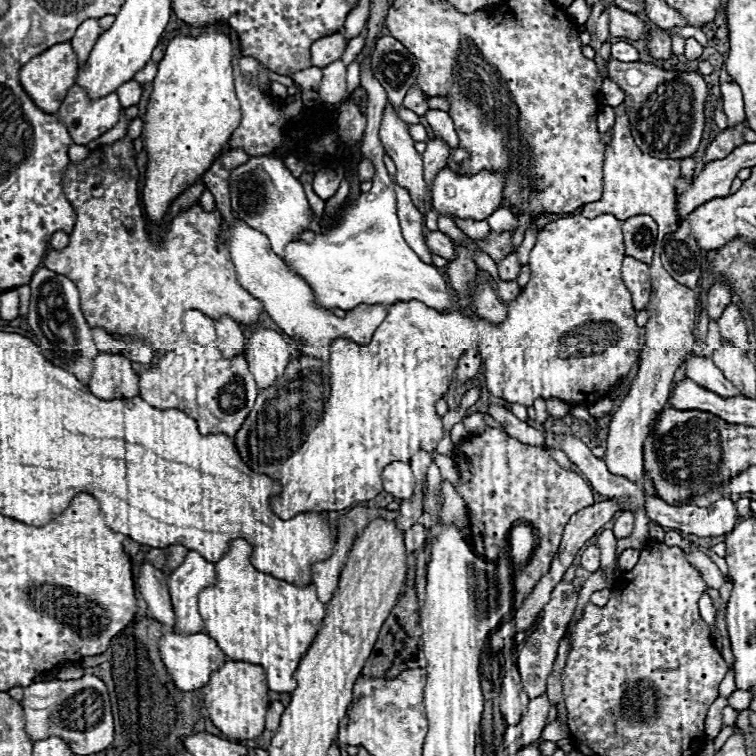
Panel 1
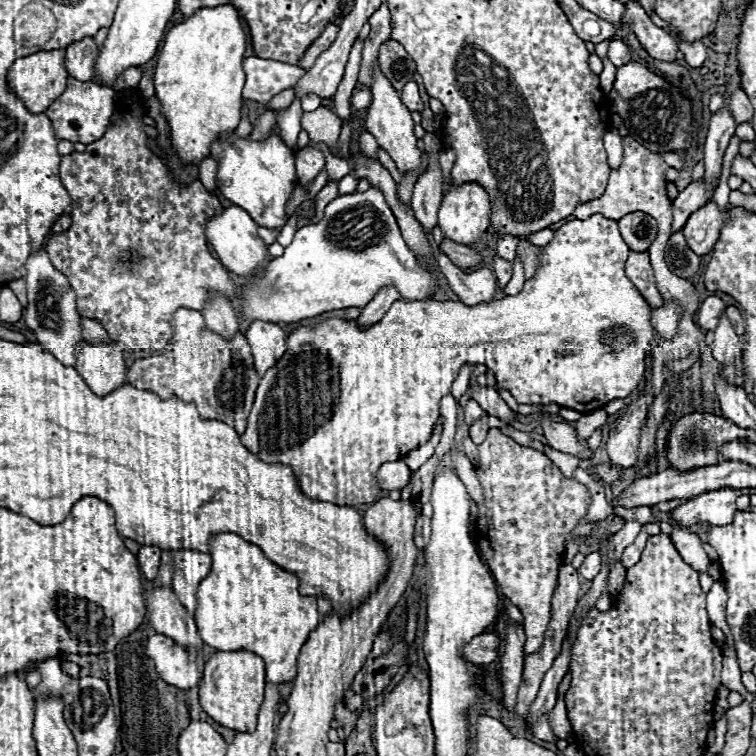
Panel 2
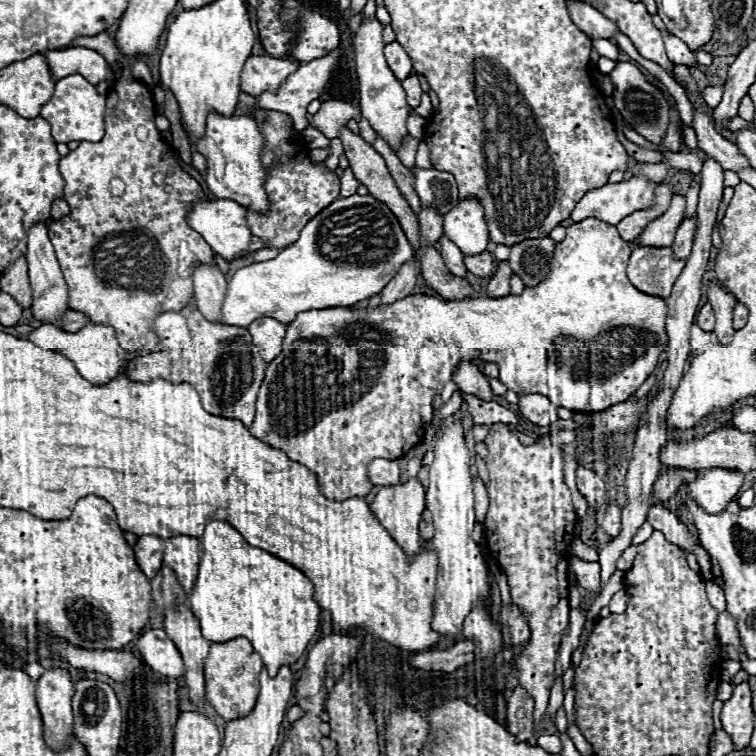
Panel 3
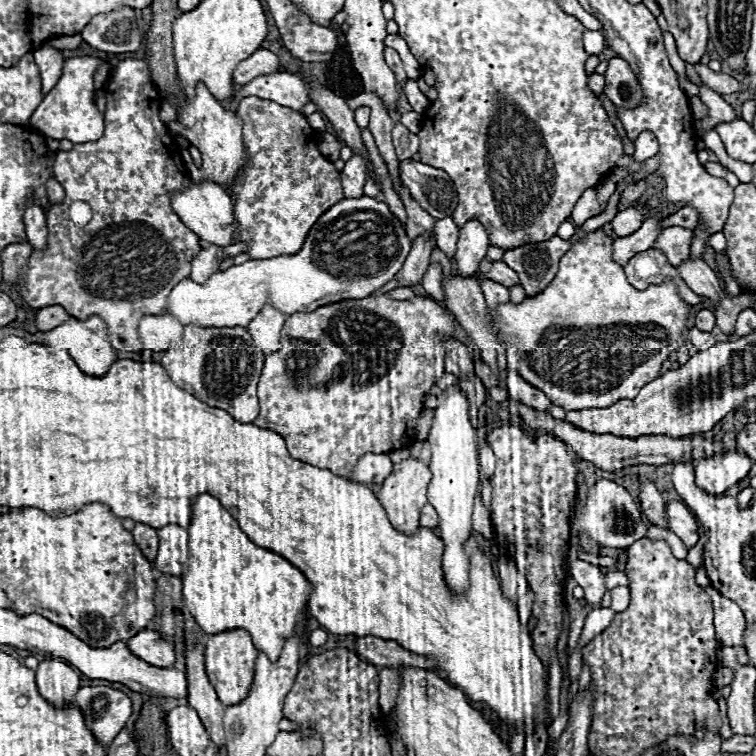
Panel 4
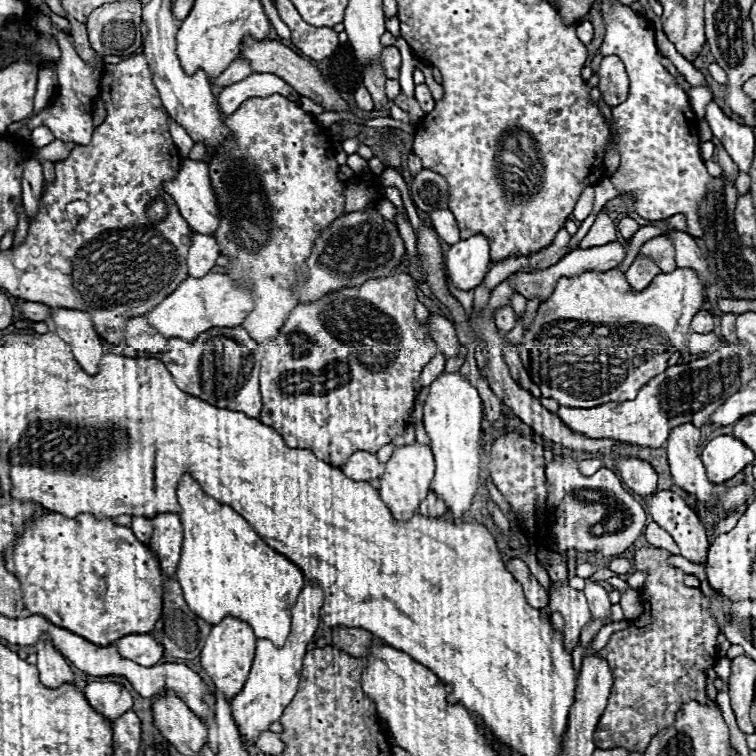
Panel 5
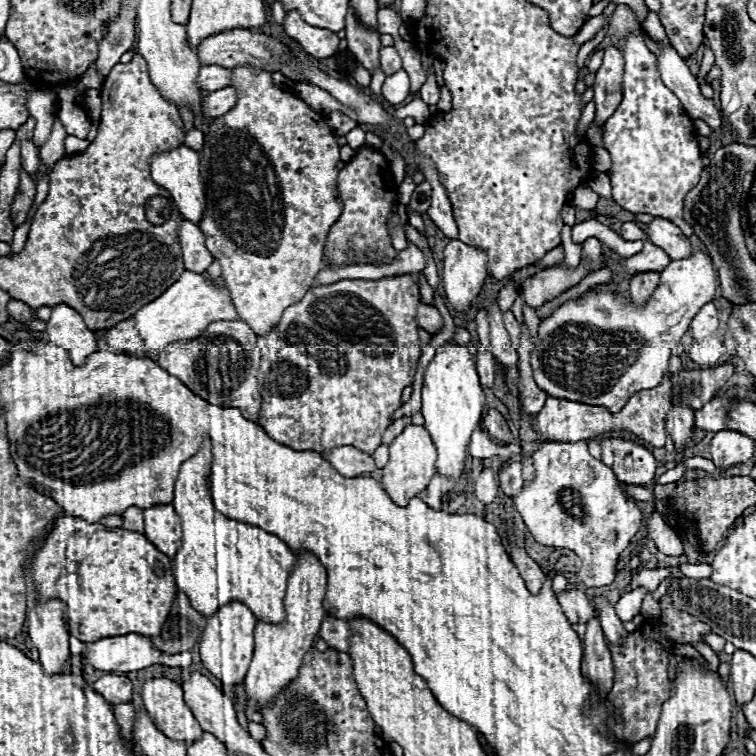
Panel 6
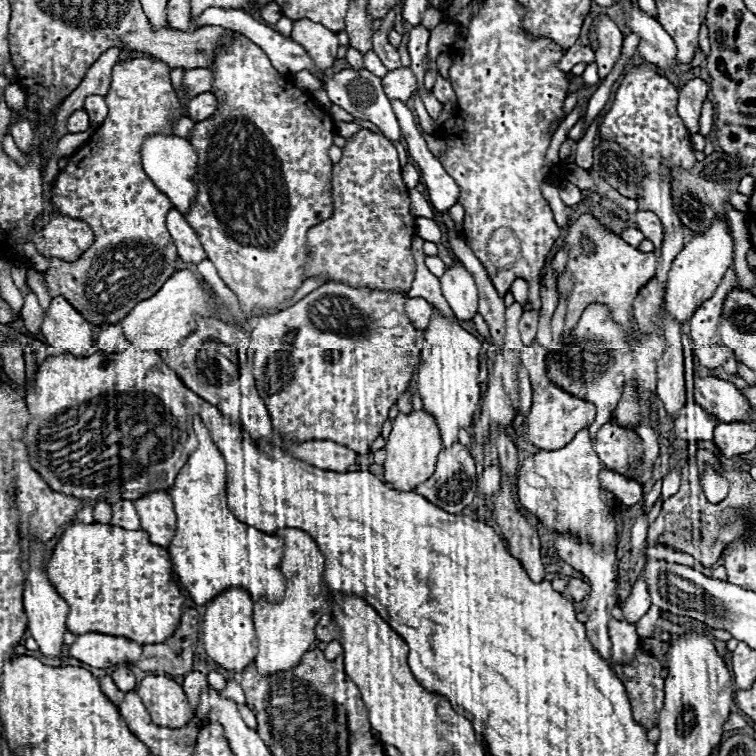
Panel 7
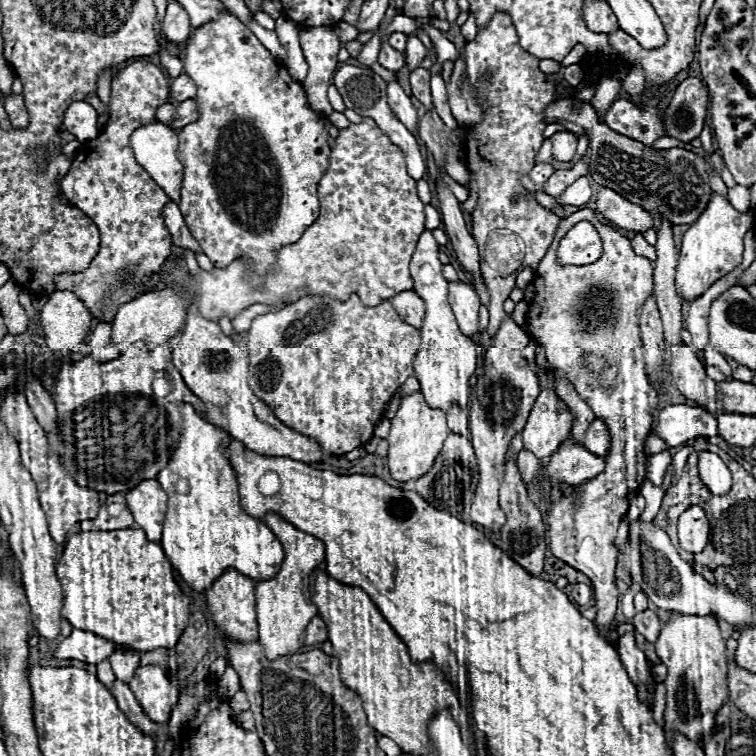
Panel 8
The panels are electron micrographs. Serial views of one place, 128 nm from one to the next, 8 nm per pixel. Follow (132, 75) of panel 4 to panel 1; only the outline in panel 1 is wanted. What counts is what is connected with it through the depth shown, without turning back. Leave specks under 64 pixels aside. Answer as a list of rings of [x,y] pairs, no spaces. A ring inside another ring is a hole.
[[[132,140],[98,144],[82,162],[68,162],[64,174],[64,194],[74,206],[78,220],[70,232],[70,244],[64,250],[48,250],[44,266],[70,278],[80,290],[80,306],[90,326],[100,326],[116,338],[132,338],[150,344],[158,356],[172,352],[182,334],[184,310],[202,310],[210,318],[232,316],[236,322],[252,324],[262,312],[262,302],[254,298],[236,280],[234,266],[228,262],[228,250],[220,240],[220,210],[206,212],[200,204],[180,210],[172,222],[160,230],[152,228],[140,206],[140,172],[136,168],[136,150]]]

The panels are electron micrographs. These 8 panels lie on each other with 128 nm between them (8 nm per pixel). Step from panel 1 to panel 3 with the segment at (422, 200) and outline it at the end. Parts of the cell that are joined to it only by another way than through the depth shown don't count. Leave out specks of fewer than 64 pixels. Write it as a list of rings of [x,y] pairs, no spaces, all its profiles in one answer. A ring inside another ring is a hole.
[[[366,16],[362,18],[356,34],[352,34],[352,46],[354,46],[354,62],[356,62],[356,72],[358,72],[358,82],[360,82],[360,106],[362,106],[362,116],[368,118],[372,128],[396,150],[400,140],[406,134],[406,118],[408,118],[408,104],[406,104],[406,94],[404,88],[400,86],[400,80],[392,74],[384,60],[384,40],[382,40],[382,24],[378,18],[368,20]]]

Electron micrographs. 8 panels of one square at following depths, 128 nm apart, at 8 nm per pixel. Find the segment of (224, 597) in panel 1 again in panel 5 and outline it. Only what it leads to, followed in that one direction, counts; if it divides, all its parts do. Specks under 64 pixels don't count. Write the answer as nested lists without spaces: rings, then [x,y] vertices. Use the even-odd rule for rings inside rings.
[[[190,474],[180,478],[178,502],[182,508],[180,520],[184,528],[184,544],[174,578],[180,582],[184,600],[188,602],[190,610],[204,618],[208,624],[218,624],[222,618],[232,614],[246,620],[258,638],[268,638],[276,646],[284,646],[290,634],[290,608],[294,606],[296,596],[304,586],[302,570],[286,556],[272,550],[238,512],[232,508],[222,508],[218,502],[210,500]]]

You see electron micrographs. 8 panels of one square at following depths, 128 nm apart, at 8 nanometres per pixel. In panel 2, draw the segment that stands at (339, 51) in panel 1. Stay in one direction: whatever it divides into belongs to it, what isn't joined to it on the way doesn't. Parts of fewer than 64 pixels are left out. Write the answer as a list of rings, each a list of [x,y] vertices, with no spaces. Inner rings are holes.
[[[330,22],[330,24],[324,28],[324,32],[322,32],[322,34],[310,44],[310,48],[304,52],[304,56],[302,56],[302,60],[300,60],[300,66],[304,66],[304,68],[312,66],[314,60],[336,40],[336,34],[338,34],[338,26]]]

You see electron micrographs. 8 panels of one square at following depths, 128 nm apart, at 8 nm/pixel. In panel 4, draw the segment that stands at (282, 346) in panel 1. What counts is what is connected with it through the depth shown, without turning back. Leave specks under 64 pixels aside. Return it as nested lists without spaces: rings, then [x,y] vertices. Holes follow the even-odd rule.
[[[266,304],[264,310],[260,310],[260,314],[246,326],[246,330],[250,332],[254,346],[264,354],[270,354],[280,344],[280,330],[284,322],[286,314],[276,310],[272,304]]]

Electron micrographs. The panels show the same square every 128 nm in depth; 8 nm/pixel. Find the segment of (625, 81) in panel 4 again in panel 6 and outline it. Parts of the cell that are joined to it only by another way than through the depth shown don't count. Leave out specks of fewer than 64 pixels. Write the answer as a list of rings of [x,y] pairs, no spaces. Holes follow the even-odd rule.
[[[616,44],[604,46],[602,66],[596,72],[594,80],[594,102],[596,102],[596,118],[594,124],[604,124],[622,100],[622,74],[624,74],[624,58]]]

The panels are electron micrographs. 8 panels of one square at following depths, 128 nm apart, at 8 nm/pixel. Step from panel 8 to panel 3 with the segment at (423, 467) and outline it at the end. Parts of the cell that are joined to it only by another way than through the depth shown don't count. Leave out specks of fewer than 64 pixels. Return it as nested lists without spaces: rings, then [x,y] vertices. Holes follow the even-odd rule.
[[[408,478],[404,482],[398,482],[394,486],[382,486],[382,490],[376,494],[374,502],[370,504],[374,516],[380,520],[380,524],[390,532],[390,536],[402,546],[406,554],[416,554],[420,550],[420,534],[418,524],[422,520],[424,512],[424,486],[418,478]]]

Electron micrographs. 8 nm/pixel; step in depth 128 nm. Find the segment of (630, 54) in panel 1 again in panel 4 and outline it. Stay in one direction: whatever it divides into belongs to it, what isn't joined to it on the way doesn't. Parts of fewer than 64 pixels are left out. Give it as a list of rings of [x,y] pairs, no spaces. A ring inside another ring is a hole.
[[[586,30],[584,36],[582,36],[582,42],[584,42],[584,48],[590,56],[594,54],[600,54],[604,48],[606,48],[606,42],[604,42],[604,34],[598,32],[598,30]]]

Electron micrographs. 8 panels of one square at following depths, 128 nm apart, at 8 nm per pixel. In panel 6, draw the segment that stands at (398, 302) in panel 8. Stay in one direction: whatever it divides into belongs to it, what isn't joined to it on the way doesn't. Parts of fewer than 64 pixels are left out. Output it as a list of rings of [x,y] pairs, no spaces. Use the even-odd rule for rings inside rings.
[[[422,302],[418,304],[418,310],[416,310],[416,322],[422,330],[426,330],[430,334],[440,332],[440,328],[442,328],[440,312],[434,306],[428,306],[428,304],[422,304]]]

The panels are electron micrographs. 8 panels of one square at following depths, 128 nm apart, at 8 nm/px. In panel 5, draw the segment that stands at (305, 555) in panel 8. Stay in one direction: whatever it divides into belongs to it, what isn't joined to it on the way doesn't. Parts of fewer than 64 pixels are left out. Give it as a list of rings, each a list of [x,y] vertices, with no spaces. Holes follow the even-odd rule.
[[[310,580],[304,582],[302,592],[298,594],[296,604],[292,606],[292,630],[282,648],[276,648],[268,638],[258,638],[256,642],[256,658],[250,668],[250,676],[240,694],[236,694],[230,702],[232,716],[240,728],[242,742],[254,742],[262,730],[268,730],[270,722],[276,722],[284,708],[296,694],[302,670],[302,658],[306,654],[308,644],[314,640],[314,632],[320,626],[320,606],[324,604],[324,590],[322,586],[312,584]]]

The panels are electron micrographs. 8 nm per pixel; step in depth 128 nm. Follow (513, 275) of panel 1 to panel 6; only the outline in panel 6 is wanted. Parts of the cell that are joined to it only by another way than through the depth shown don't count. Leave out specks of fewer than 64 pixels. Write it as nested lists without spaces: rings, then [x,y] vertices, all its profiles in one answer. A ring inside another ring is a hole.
[[[508,310],[508,312],[504,312],[504,324],[506,324],[506,330],[508,330],[508,334],[510,334],[510,338],[514,340],[514,344],[518,344],[518,340],[520,340],[520,332],[522,332],[522,328],[520,328],[520,324],[516,322],[516,318],[514,318],[514,314]]]

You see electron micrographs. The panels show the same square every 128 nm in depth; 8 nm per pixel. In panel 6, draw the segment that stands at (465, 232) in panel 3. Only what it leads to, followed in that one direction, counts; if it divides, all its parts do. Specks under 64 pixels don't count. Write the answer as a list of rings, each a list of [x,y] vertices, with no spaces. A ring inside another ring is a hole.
[[[450,240],[444,248],[442,284],[446,298],[458,312],[468,312],[474,298],[480,294],[486,272],[486,254],[464,242]]]

